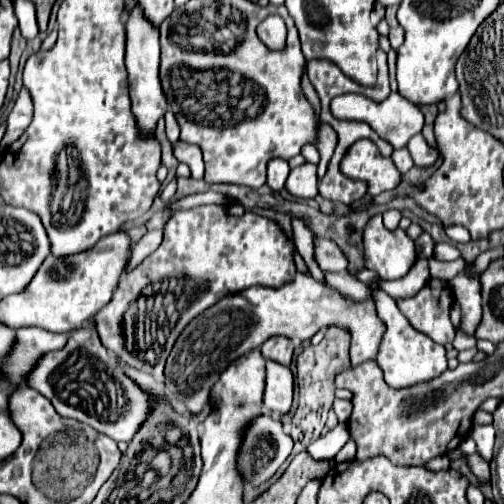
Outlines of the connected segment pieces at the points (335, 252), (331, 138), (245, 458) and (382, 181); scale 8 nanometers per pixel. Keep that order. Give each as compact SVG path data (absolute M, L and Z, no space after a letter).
M316 238L316 260L322 270L334 270L334 272L346 272L348 262L346 256L340 252L336 244L330 244L330 240Z
M320 122L320 128L318 129L318 140L315 144L316 148L320 152L320 162L317 166L318 180L321 180L324 176L328 163L334 153L336 144L336 132L330 125Z
M260 416L250 426L250 432L246 432L246 440L238 456L238 470L248 482L260 486L290 456L292 446L292 438L282 432L282 424L278 420Z
M358 140L342 160L342 172L350 178L360 178L368 184L367 193L376 196L394 189L402 182L402 174L390 158L380 156L370 140Z

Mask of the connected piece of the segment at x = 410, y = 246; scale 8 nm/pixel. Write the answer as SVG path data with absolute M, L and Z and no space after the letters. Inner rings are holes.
M376 214L376 216L372 216L368 220L368 224L366 224L364 232L362 232L362 244L364 244L364 266L368 270L374 270L380 280L398 280L404 274L408 274L408 270L416 262L414 240L410 240L404 230L392 230L390 232L382 224L380 214Z

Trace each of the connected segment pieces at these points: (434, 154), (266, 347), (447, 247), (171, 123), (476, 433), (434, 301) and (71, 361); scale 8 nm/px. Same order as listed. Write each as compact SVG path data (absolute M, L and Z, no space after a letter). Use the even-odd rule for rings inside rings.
M422 134L420 136L414 136L410 140L408 150L410 150L410 156L412 156L414 164L416 166L422 166L422 168L432 166L436 162L436 158L438 158L438 150L434 150L432 146L428 146L428 142L424 140Z
M270 338L270 340L266 340L262 346L260 346L260 350L262 350L262 356L266 358L266 360L276 360L278 364L284 364L284 366L288 366L290 364L290 360L292 360L292 354L294 354L294 344L292 344L292 340L288 340L288 338Z
M436 244L436 246L434 246L434 254L432 254L432 258L434 258L434 256L436 256L438 260L450 262L450 260L460 258L460 252L458 252L458 248L452 246L452 244Z
M168 110L168 112L166 112L166 134L168 134L168 140L170 140L172 144L176 144L176 142L178 142L180 126L178 126L178 120L174 118L172 110Z
M472 426L470 436L476 442L476 452L490 462L492 460L492 446L494 446L494 426Z
M430 278L416 296L398 300L398 308L408 318L408 322L438 344L448 344L454 340L456 330L448 314L452 304L454 294L450 284L436 278Z
M92 322L70 332L70 340L62 352L46 354L30 374L28 384L52 400L60 416L88 424L116 442L130 442L152 412L152 396L146 396L148 392L126 376L118 358L102 346ZM110 392L116 392L116 396L110 396Z

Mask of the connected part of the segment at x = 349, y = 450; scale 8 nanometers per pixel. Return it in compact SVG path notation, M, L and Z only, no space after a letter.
M350 439L343 446L342 450L340 450L340 452L338 452L338 454L335 456L334 458L335 462L341 463L355 459L356 450L357 450L357 446L355 442L352 439Z

